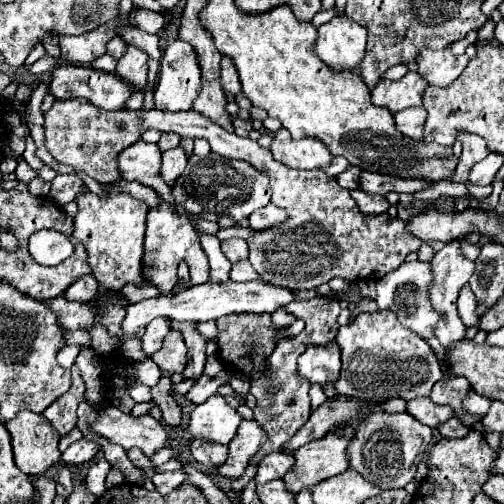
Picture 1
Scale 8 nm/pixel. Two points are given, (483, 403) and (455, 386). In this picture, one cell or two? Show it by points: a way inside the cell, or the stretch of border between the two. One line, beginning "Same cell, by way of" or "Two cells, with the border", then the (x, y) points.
Two cells, with the border (471, 388), (469, 388), (468, 394), (461, 400), (461, 406), (464, 406), (465, 412), (467, 414), (473, 415), (474, 420)

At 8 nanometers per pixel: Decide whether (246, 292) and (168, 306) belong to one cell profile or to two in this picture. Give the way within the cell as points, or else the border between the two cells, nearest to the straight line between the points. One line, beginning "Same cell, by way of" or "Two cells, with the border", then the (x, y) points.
Same cell, by way of (192, 304)

